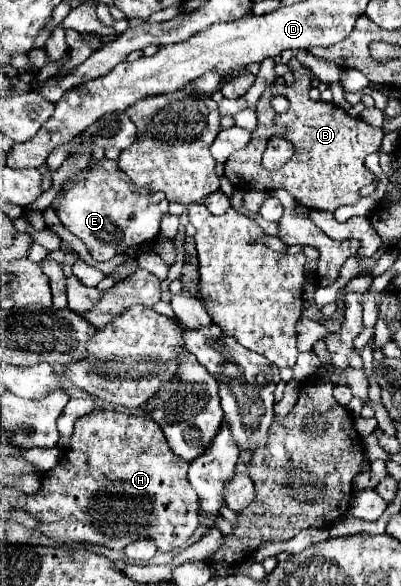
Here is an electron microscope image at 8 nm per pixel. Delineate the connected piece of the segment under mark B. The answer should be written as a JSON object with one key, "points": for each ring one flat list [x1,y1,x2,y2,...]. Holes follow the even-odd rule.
{"points":[[309,68,295,70,295,84,273,84,269,86,257,102,257,128,253,130,251,142,231,154,225,162,225,176,237,190,287,190,293,198,305,204,311,210,335,212,343,204,355,204,361,196,359,190,375,180,373,172,367,170,363,160,367,154,377,152,381,146,383,130,369,126,361,118,351,118,345,110,329,102,313,102,309,98,309,82,313,78],[273,96,285,96,289,100,289,110,279,114,271,106],[273,136,283,136,293,142,295,154,293,158,277,172,263,170,261,156,265,152,267,140]]}

